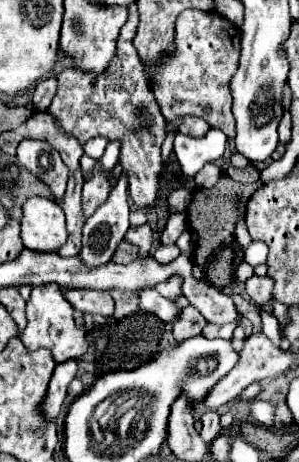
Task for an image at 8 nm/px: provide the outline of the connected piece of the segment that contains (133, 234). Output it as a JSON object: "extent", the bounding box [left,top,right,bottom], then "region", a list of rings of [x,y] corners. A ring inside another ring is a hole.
{"extent":[124,224,153,259],"region":[[[144,224],[138,228],[129,228],[125,234],[124,240],[142,249],[142,259],[149,255],[153,241],[153,231],[149,224]]]}

